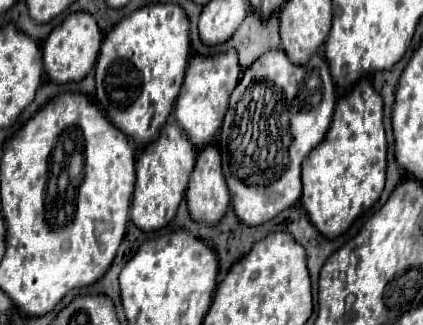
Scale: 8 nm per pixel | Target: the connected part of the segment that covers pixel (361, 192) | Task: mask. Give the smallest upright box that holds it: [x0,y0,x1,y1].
[301,78,387,238]

